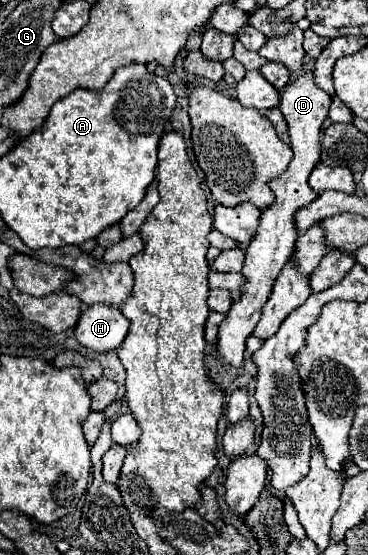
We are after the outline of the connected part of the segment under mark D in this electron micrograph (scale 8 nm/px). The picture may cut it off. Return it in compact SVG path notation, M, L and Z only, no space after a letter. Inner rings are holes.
M305 71L297 81L293 81L291 85L287 85L281 91L279 109L289 127L289 139L291 139L289 147L293 149L293 159L291 159L287 171L269 183L271 191L275 193L275 201L273 201L273 205L263 209L257 233L255 233L253 241L249 243L249 247L245 249L245 265L241 269L245 283L241 285L239 297L231 303L231 307L219 327L217 355L221 357L223 363L227 363L231 367L243 367L245 341L253 333L253 329L261 317L261 307L267 303L279 271L291 259L291 245L295 245L295 237L297 237L295 213L299 209L307 207L317 197L317 193L309 187L309 175L315 169L315 165L319 163L321 125L327 117L329 105L331 105L331 97L325 91L321 91L319 87L315 87L311 71Z

